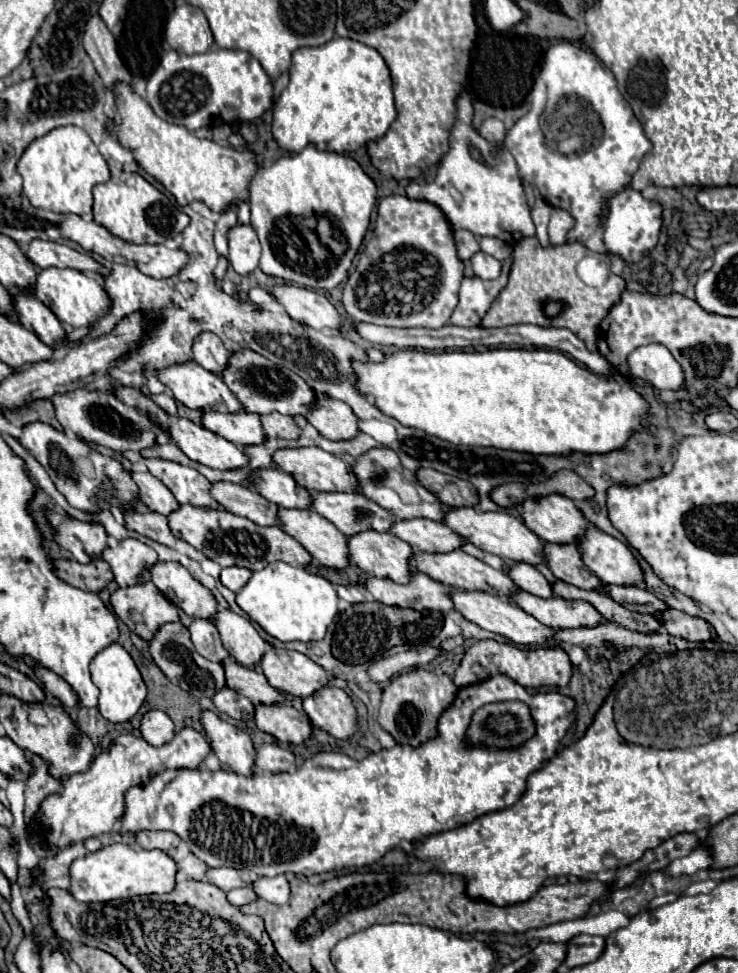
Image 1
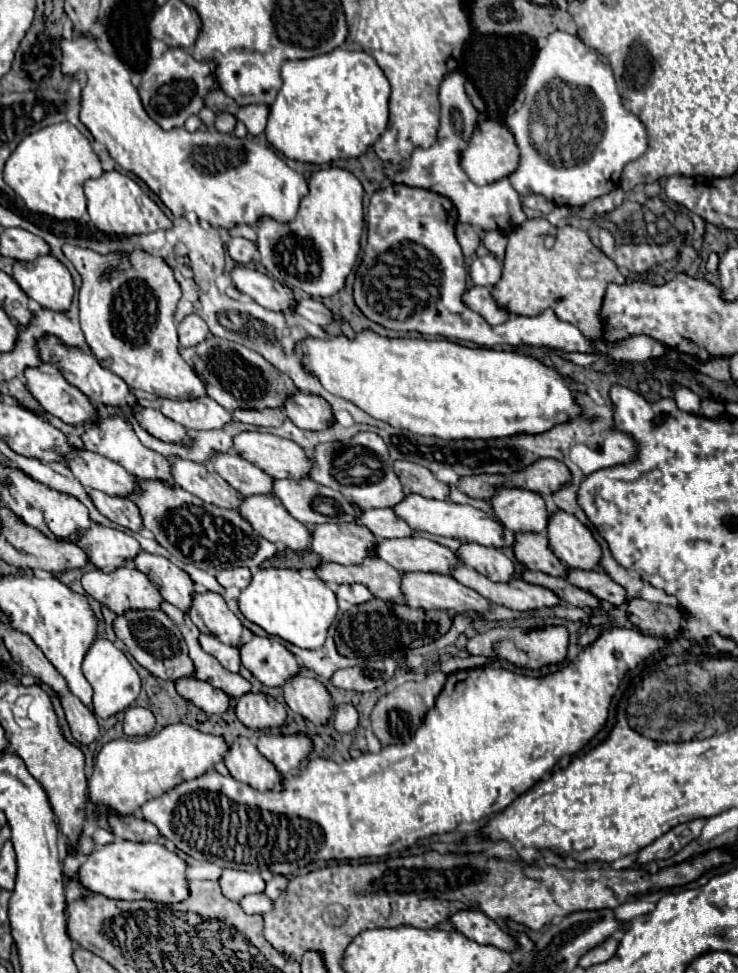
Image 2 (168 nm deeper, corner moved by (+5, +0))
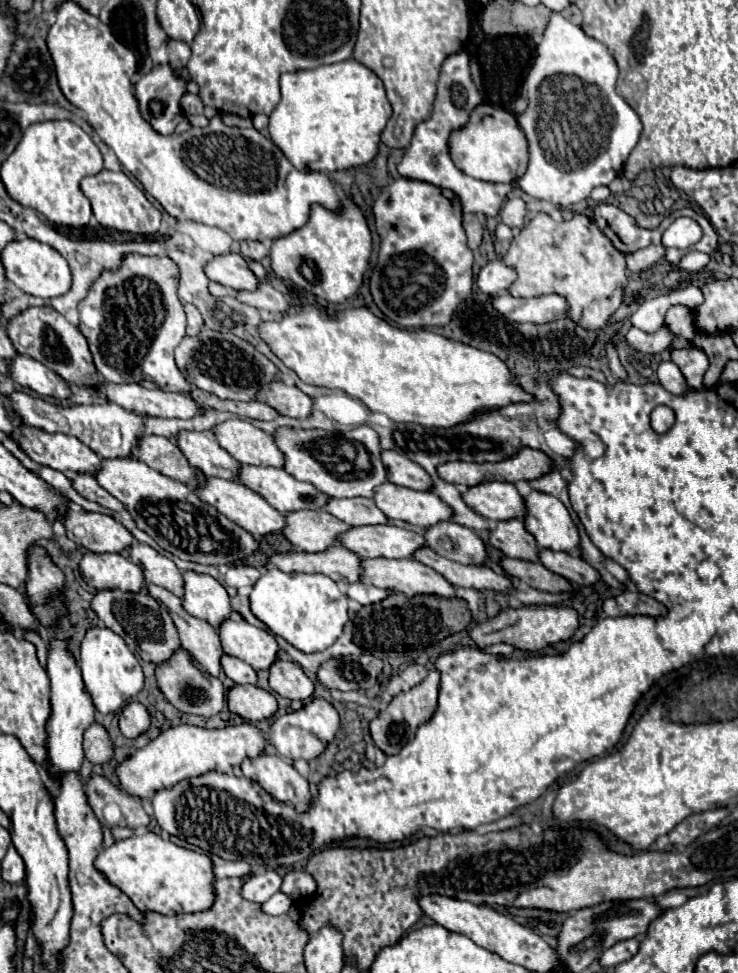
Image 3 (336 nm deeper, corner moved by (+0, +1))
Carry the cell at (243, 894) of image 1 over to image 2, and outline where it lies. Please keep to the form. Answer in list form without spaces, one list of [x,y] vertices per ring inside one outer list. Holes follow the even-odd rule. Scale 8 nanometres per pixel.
[[[259,893],[259,895],[247,895],[247,897],[243,897],[243,901],[239,901],[239,905],[241,905],[241,909],[245,913],[253,915],[253,913],[267,913],[267,911],[271,911],[273,901],[267,899],[263,893]]]

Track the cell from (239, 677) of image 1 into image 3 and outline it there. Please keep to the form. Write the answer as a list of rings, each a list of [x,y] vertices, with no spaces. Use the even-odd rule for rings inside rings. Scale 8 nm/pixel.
[[[148,584],[148,594],[168,608],[168,612],[176,624],[182,648],[186,648],[196,658],[196,662],[202,664],[202,668],[208,674],[218,676],[218,672],[220,672],[218,632],[206,620],[190,616],[182,608],[182,600],[178,596],[174,596],[172,592],[168,592],[156,584]]]

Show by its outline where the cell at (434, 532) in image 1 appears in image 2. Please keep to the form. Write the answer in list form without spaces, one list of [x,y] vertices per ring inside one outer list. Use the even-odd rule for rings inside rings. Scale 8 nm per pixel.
[[[367,509],[363,511],[363,517],[357,519],[357,523],[365,525],[379,539],[399,539],[417,535],[417,531],[411,529],[401,517],[397,517],[393,509]]]

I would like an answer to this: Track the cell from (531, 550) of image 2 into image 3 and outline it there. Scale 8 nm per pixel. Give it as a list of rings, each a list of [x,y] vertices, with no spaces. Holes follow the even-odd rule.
[[[512,518],[506,522],[498,522],[494,530],[490,530],[490,546],[498,548],[502,554],[520,560],[538,560],[538,546],[532,534],[526,532],[520,518]]]

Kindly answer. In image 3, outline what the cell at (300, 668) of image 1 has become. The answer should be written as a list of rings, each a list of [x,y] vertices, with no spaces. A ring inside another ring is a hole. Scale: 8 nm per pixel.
[[[242,618],[222,620],[218,632],[224,654],[236,656],[254,670],[268,670],[270,664],[278,658],[278,644],[274,636]]]

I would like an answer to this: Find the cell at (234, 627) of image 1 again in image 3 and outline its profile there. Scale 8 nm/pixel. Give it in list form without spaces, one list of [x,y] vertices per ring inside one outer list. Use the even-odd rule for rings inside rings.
[[[192,570],[184,572],[182,606],[188,614],[210,622],[214,628],[232,614],[230,598],[224,586],[216,578]]]

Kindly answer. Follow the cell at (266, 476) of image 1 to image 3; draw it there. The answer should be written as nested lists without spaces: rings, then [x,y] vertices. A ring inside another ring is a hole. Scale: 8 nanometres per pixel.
[[[178,432],[172,442],[182,450],[188,464],[206,476],[234,480],[238,474],[240,464],[206,432]]]

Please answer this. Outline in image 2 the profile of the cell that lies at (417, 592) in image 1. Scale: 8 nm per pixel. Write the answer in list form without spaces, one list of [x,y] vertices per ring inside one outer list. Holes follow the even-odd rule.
[[[367,557],[361,565],[339,565],[339,563],[323,563],[315,569],[317,577],[331,583],[359,583],[365,585],[373,597],[391,601],[391,603],[405,603],[403,601],[403,589],[399,589],[399,577],[403,577],[401,571],[387,565],[379,557]]]

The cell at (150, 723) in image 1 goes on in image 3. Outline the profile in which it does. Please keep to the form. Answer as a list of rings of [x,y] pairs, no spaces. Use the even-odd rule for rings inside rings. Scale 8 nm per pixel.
[[[132,700],[120,712],[118,726],[120,726],[120,732],[126,738],[136,738],[150,726],[150,714],[148,714],[148,710],[140,702]]]

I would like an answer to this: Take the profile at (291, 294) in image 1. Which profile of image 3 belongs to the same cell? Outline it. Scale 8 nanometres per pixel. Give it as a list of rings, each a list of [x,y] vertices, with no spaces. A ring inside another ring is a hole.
[[[234,252],[212,258],[204,266],[204,274],[212,282],[218,282],[234,290],[256,290],[256,284],[258,284],[258,278],[246,266],[246,260]]]

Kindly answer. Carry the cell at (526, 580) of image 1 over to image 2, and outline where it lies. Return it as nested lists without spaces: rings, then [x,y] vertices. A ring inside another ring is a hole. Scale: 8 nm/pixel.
[[[465,543],[457,551],[457,555],[467,565],[471,565],[475,571],[489,577],[491,581],[507,583],[507,581],[513,581],[513,577],[515,577],[515,563],[501,549],[483,547],[483,545],[475,545],[475,543]]]

